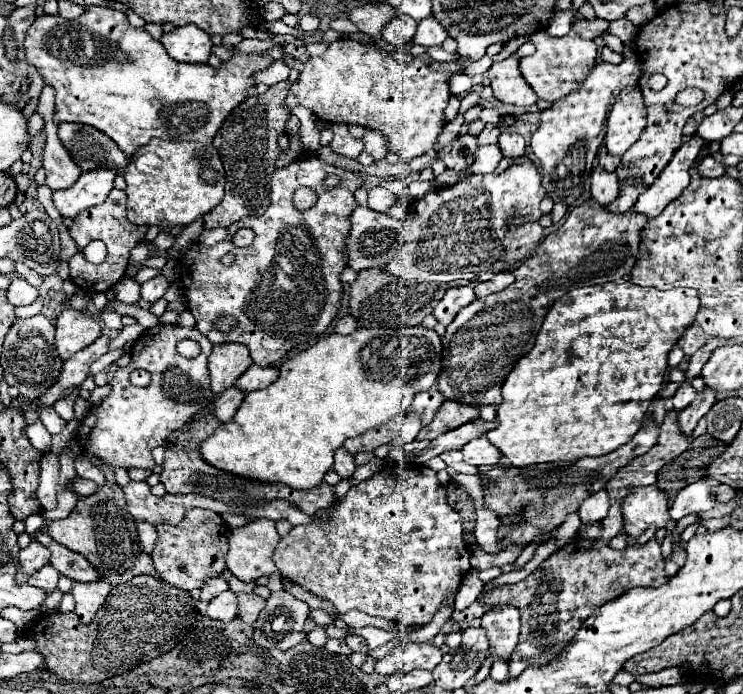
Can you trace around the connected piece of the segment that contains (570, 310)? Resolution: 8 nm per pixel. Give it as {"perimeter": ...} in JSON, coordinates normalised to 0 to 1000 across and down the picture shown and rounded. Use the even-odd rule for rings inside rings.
{"perimeter":[[[849,405],[841,408],[812,408],[812,411],[798,411],[798,414],[779,414],[779,416],[769,416],[763,425],[758,425],[755,431],[750,431],[744,437],[744,442],[739,445],[728,477],[723,483],[723,491],[717,497],[717,503],[699,517],[699,523],[693,526],[693,532],[685,537],[685,543],[680,546],[677,558],[674,558],[674,569],[677,569],[677,581],[669,589],[669,615],[661,618],[655,624],[655,633],[677,653],[677,659],[690,670],[690,673],[704,673],[704,670],[715,670],[715,667],[731,667],[731,664],[755,664],[755,661],[777,661],[777,659],[803,659],[803,656],[817,656],[822,650],[828,650],[830,644],[847,638],[855,624],[863,618],[863,607],[865,598],[873,586],[873,581],[882,575],[884,563],[892,555],[892,543],[898,537],[898,512],[900,506],[908,500],[908,494],[914,491],[914,486],[919,483],[922,474],[927,474],[927,468],[933,468],[935,454],[941,448],[941,428],[938,419],[930,414],[908,414],[908,416],[882,416],[882,414],[863,414],[855,411]]]}

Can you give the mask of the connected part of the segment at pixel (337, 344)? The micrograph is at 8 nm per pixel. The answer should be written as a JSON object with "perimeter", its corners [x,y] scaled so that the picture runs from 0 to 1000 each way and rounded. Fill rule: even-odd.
{"perimeter":[[[567,468],[550,477],[505,477],[483,471],[472,483],[440,483],[413,506],[386,517],[376,529],[376,546],[370,552],[332,566],[316,601],[308,610],[297,610],[295,618],[268,641],[268,653],[276,667],[303,682],[316,682],[319,687],[381,696],[392,705],[421,705],[448,673],[448,653],[464,633],[510,615],[545,592],[559,566],[585,555],[591,535],[594,488],[583,474]]]}

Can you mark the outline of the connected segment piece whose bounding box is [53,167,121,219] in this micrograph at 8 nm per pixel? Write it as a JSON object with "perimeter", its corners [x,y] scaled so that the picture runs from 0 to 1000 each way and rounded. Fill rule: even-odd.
{"perimeter":[[[133,241],[109,249],[106,261],[93,272],[71,275],[71,293],[85,313],[101,313],[106,304],[133,295],[152,272],[152,258],[160,252],[155,241]]]}

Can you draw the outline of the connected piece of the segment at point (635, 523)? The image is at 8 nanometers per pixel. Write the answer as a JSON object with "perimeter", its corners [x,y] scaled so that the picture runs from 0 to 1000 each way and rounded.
{"perimeter":[[[852,705],[838,728],[838,762],[849,774],[860,774],[872,759],[887,759],[900,751],[898,710],[887,705]]]}

